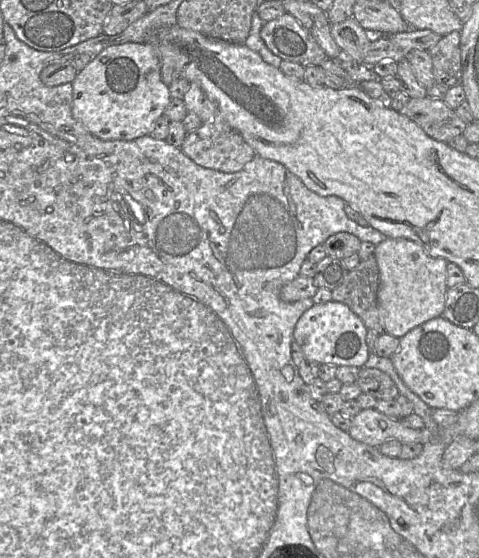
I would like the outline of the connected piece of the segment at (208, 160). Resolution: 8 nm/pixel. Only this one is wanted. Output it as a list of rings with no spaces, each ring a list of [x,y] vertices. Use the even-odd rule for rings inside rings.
[[[219,111],[197,129],[188,132],[180,148],[195,164],[225,173],[241,170],[256,155],[254,149],[230,126]]]

